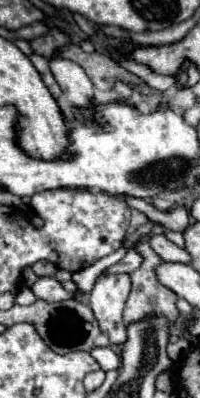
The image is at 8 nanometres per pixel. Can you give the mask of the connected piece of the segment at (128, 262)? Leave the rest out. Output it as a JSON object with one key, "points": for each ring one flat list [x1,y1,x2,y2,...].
{"points":[[128,250,126,256,124,256,118,264,106,268,102,274,122,274,122,272,124,272,124,274,130,274,130,272,134,272,134,270,140,266,140,262,142,262,140,254,136,254,134,250]]}

